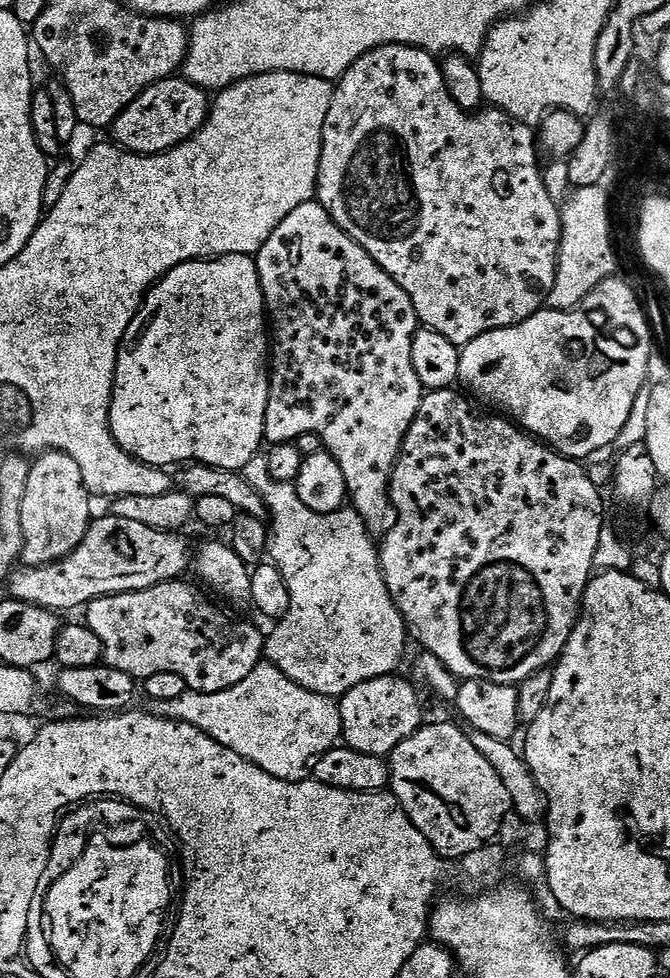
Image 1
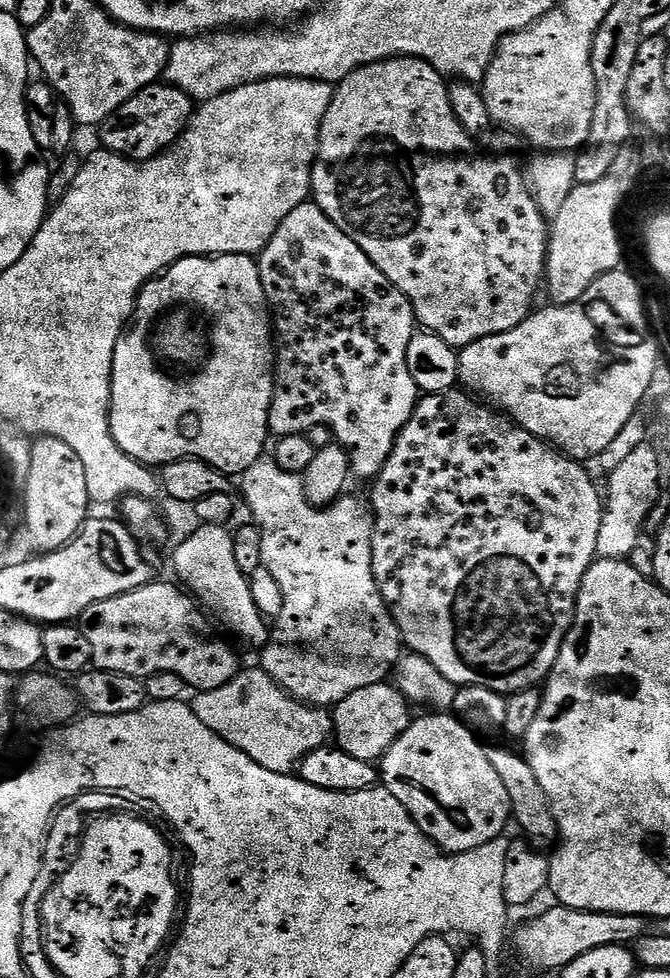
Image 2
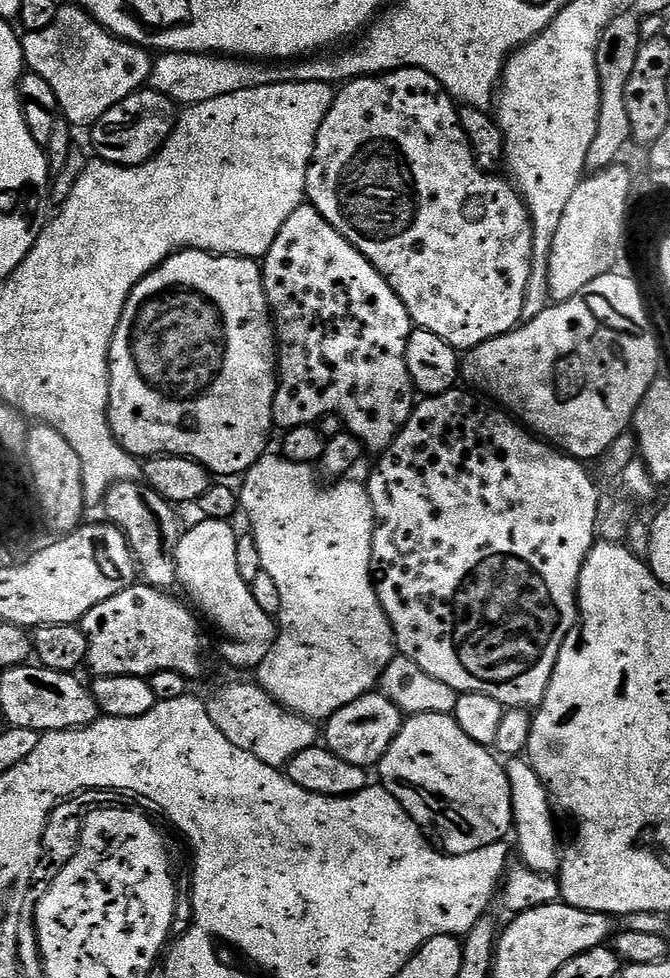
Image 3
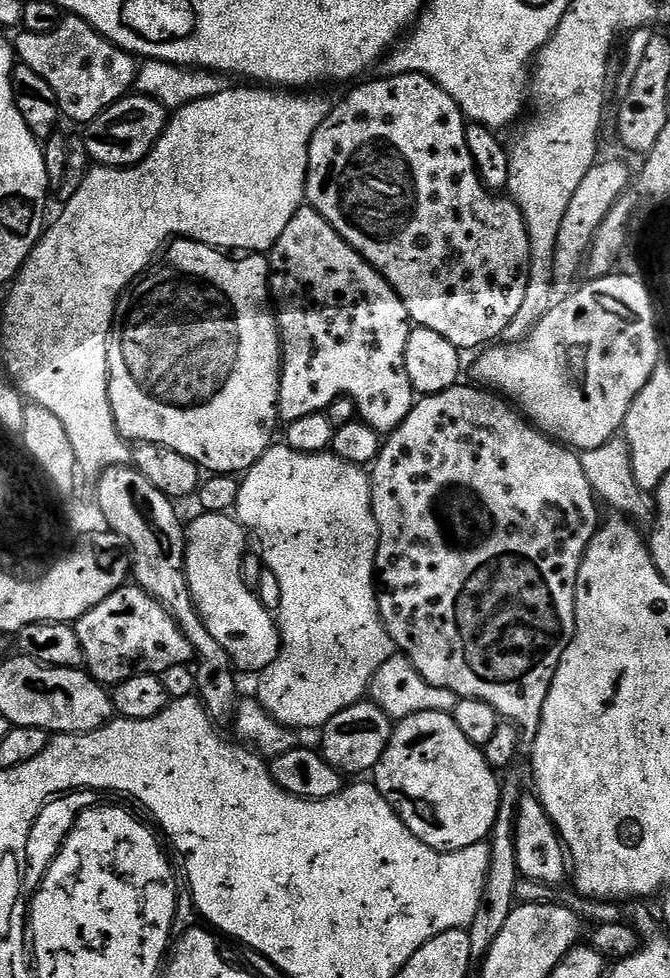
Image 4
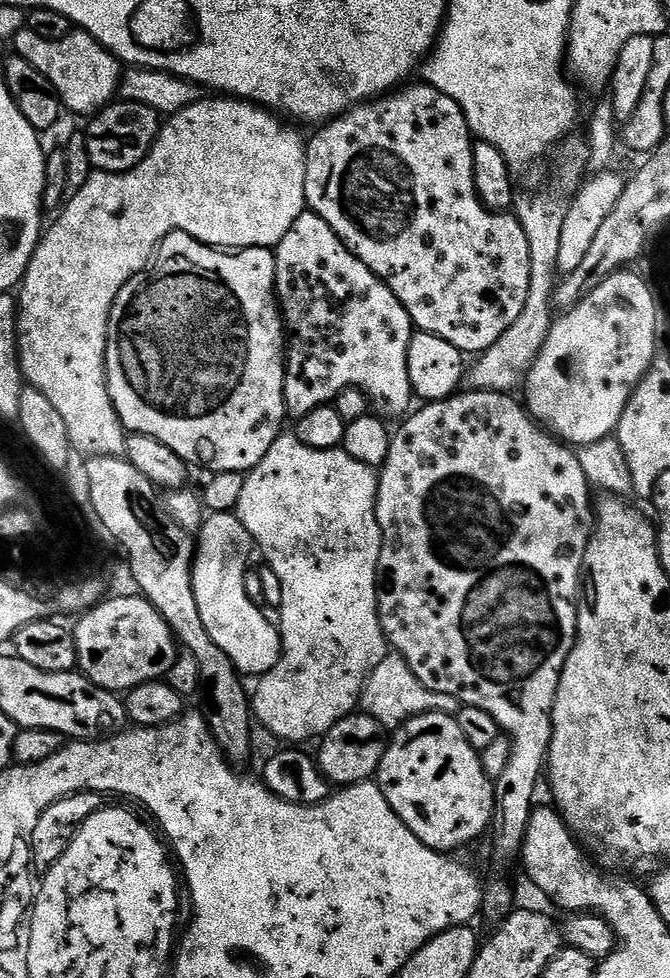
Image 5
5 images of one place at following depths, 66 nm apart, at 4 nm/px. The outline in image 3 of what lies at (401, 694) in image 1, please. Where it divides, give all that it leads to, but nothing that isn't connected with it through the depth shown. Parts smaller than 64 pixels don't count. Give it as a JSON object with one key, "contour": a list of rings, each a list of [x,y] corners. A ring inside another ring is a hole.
{"contour":[[[373,690],[367,692],[362,698],[342,706],[342,710],[334,713],[323,725],[322,740],[331,752],[338,754],[338,758],[342,758],[342,762],[350,762],[350,766],[368,770],[371,769],[371,764],[372,767],[379,765],[386,750],[400,733],[401,723],[400,708],[394,706],[394,702],[390,702],[390,698]]]}

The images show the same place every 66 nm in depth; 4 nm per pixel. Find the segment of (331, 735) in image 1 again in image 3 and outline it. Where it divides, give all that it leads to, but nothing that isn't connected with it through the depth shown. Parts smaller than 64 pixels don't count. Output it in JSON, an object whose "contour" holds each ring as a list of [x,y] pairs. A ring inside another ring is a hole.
{"contour":[[[251,683],[232,684],[206,704],[214,726],[218,726],[218,730],[238,746],[238,750],[246,750],[271,768],[280,770],[289,760],[302,754],[302,750],[317,747],[318,728],[313,721],[283,708],[259,683]]]}

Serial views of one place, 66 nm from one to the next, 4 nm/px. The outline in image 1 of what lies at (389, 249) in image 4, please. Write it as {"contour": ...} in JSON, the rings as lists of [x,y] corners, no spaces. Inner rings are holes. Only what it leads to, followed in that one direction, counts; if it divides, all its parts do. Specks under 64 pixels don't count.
{"contour":[[[387,44],[362,54],[362,58],[358,58],[358,62],[354,62],[354,66],[350,66],[350,70],[346,70],[346,74],[335,85],[330,114],[326,114],[326,126],[322,130],[316,196],[333,222],[347,232],[354,242],[362,245],[370,258],[374,258],[376,265],[386,270],[386,274],[390,274],[390,278],[394,278],[394,282],[406,290],[410,302],[414,302],[417,321],[423,327],[442,334],[442,338],[452,344],[463,346],[487,332],[521,324],[526,318],[541,311],[554,286],[562,236],[562,208],[544,186],[542,168],[536,165],[536,154],[537,133],[529,125],[515,120],[500,108],[488,106],[475,114],[469,114],[458,107],[446,90],[440,64],[433,53],[405,44]]]}

